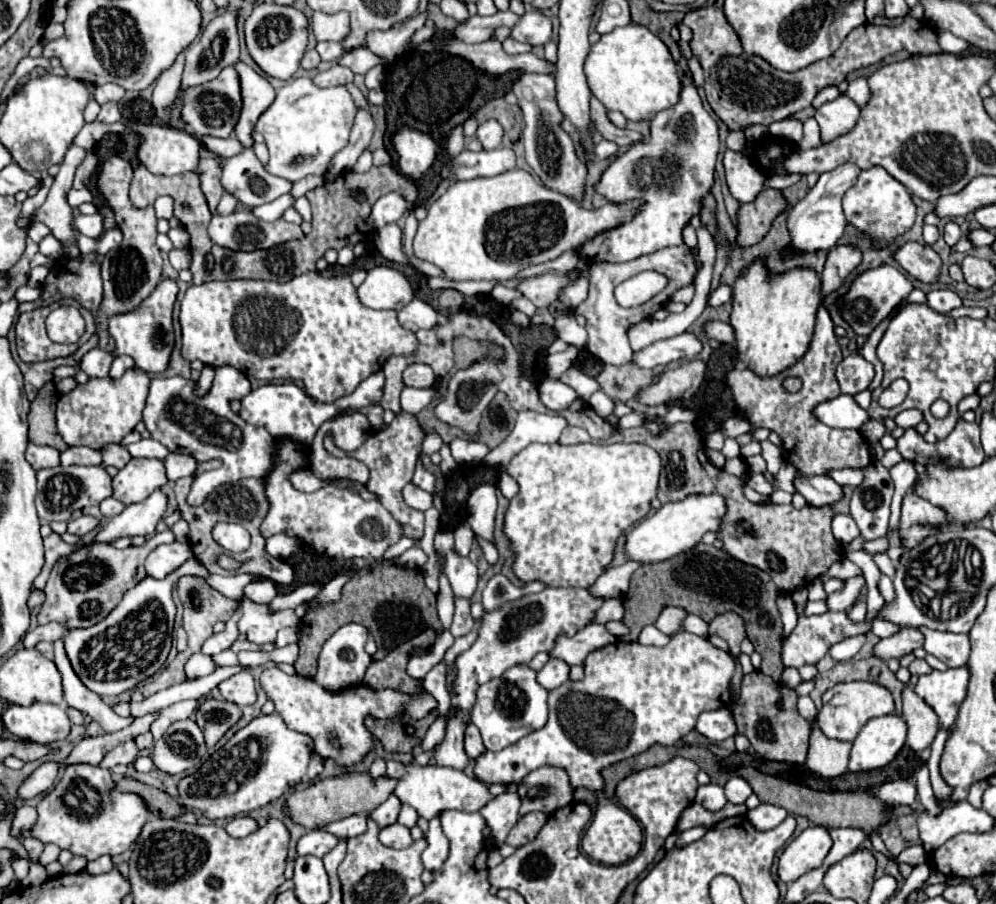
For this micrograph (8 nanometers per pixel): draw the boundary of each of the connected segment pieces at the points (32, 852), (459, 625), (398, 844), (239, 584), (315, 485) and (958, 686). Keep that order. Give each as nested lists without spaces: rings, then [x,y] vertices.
[[[27,838],[27,840],[23,840],[23,846],[25,846],[27,854],[29,854],[29,860],[39,862],[39,856],[43,852],[43,844],[39,840],[35,840],[35,838]]]
[[[455,598],[455,616],[451,624],[451,634],[455,638],[469,634],[473,628],[473,616],[469,612],[469,606],[471,606],[469,598]]]
[[[399,822],[389,824],[387,828],[383,828],[381,834],[379,834],[379,840],[385,846],[391,846],[391,848],[407,848],[407,846],[413,844],[409,828],[403,826],[403,824],[399,824]]]
[[[207,580],[215,590],[219,590],[223,596],[235,600],[241,608],[243,600],[245,600],[245,592],[243,588],[249,584],[249,580]]]
[[[295,472],[295,474],[291,474],[289,476],[291,478],[291,482],[295,484],[295,488],[299,488],[301,492],[315,492],[315,490],[319,490],[321,486],[325,486],[327,482],[323,482],[323,480],[319,480],[313,472]]]
[[[949,668],[949,670],[945,670],[945,672],[933,670],[933,672],[927,674],[927,676],[919,676],[917,686],[915,686],[915,694],[921,696],[921,698],[935,710],[935,714],[939,716],[939,732],[937,732],[933,744],[931,744],[931,756],[929,756],[929,760],[927,760],[927,766],[929,766],[929,772],[931,772],[933,792],[935,792],[941,800],[947,800],[949,794],[951,794],[951,788],[943,782],[943,778],[941,778],[941,774],[939,774],[941,748],[943,748],[945,742],[947,742],[949,728],[953,726],[953,722],[955,722],[955,718],[957,718],[957,712],[959,712],[961,702],[963,702],[965,696],[967,696],[967,682],[969,682],[969,668]]]

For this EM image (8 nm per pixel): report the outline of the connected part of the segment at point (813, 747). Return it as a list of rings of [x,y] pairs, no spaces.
[[[815,726],[809,736],[809,752],[805,766],[821,778],[837,778],[847,772],[849,754],[851,742],[831,740]]]

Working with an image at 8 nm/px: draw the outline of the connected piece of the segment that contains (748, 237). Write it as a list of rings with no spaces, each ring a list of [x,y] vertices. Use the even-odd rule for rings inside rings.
[[[765,188],[755,202],[739,208],[739,246],[753,246],[769,232],[773,220],[787,210],[787,202],[781,190]]]

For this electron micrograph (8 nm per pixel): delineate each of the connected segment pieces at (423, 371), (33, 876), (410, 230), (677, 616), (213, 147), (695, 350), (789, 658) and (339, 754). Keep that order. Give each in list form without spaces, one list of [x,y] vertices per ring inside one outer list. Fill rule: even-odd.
[[[409,364],[403,370],[403,382],[405,386],[413,386],[413,388],[427,388],[435,382],[435,374],[431,372],[431,368],[427,368],[427,364]]]
[[[35,864],[35,866],[31,866],[31,870],[29,870],[27,880],[23,880],[21,884],[23,884],[23,886],[35,886],[35,884],[43,884],[43,880],[47,880],[47,878],[49,878],[49,876],[47,876],[45,868],[43,868],[41,864]]]
[[[412,207],[409,210],[409,215],[406,219],[406,224],[405,224],[405,228],[404,228],[404,252],[406,255],[408,256],[412,256],[414,255],[413,252],[413,238],[416,234],[417,228],[418,228],[418,224],[419,221],[415,218],[415,208]]]
[[[669,606],[669,608],[665,608],[665,610],[661,612],[661,616],[657,618],[655,626],[657,626],[661,632],[665,632],[665,634],[675,634],[675,632],[681,628],[683,618],[685,618],[685,610]]]
[[[205,136],[205,138],[201,138],[201,142],[203,142],[203,146],[207,146],[213,154],[221,156],[223,160],[243,152],[243,144],[239,144],[237,138],[213,138],[213,136]]]
[[[683,332],[675,338],[667,338],[661,342],[655,342],[643,350],[633,352],[631,362],[639,368],[655,368],[655,366],[667,366],[673,360],[681,358],[695,358],[701,352],[701,342],[695,334]]]
[[[825,612],[821,616],[799,616],[799,622],[795,626],[795,630],[791,632],[789,638],[785,638],[783,642],[783,664],[785,666],[805,666],[805,664],[817,664],[825,654],[827,650],[847,638],[847,636],[855,636],[855,634],[861,634],[861,632],[867,632],[871,628],[871,624],[853,624],[845,612]]]
[[[269,666],[259,676],[261,688],[265,690],[267,698],[275,704],[275,712],[283,716],[287,728],[307,734],[313,740],[313,752],[323,760],[333,760],[337,766],[355,766],[365,760],[365,756],[373,750],[373,736],[365,726],[367,718],[395,718],[399,714],[431,714],[437,708],[437,700],[421,690],[419,694],[405,694],[395,692],[393,688],[373,690],[367,684],[347,686],[337,694],[329,692],[321,684],[315,684],[313,678],[305,676],[289,676],[277,666]]]

